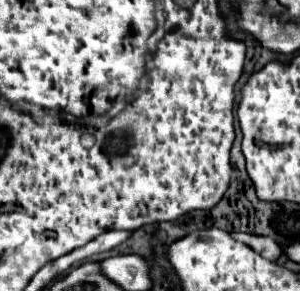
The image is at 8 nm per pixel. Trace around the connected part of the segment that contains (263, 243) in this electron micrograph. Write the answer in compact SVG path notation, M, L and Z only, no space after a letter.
M231 233L231 237L251 245L251 249L259 251L259 255L263 255L263 259L275 261L277 257L281 257L281 247L271 237L259 237L259 235L251 235L251 233Z

